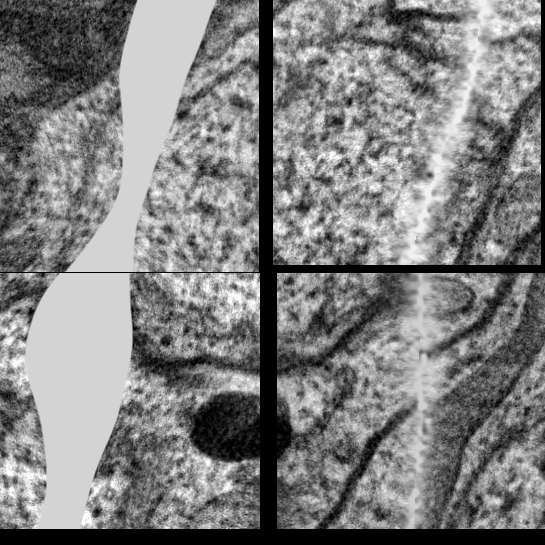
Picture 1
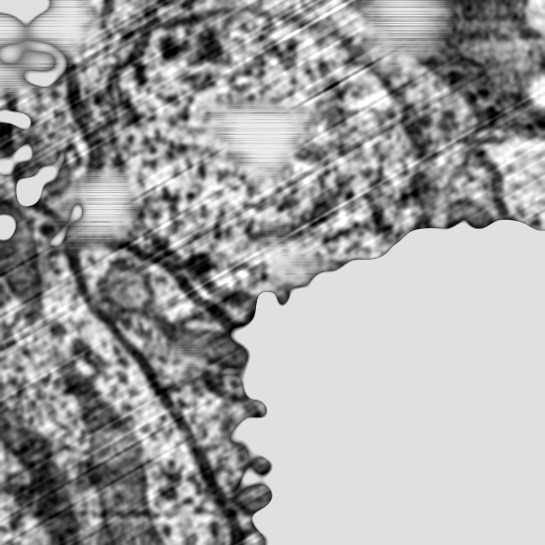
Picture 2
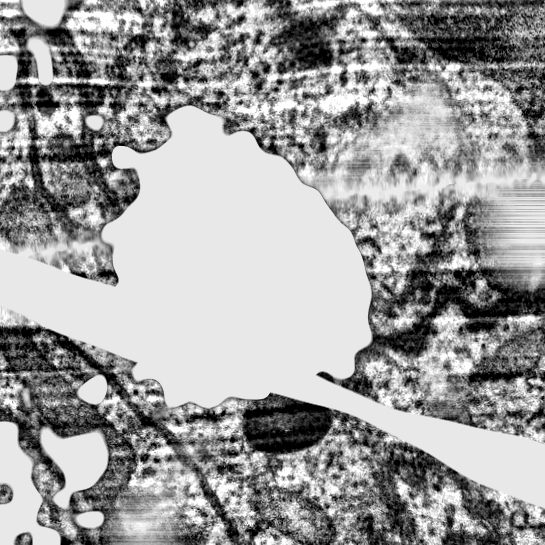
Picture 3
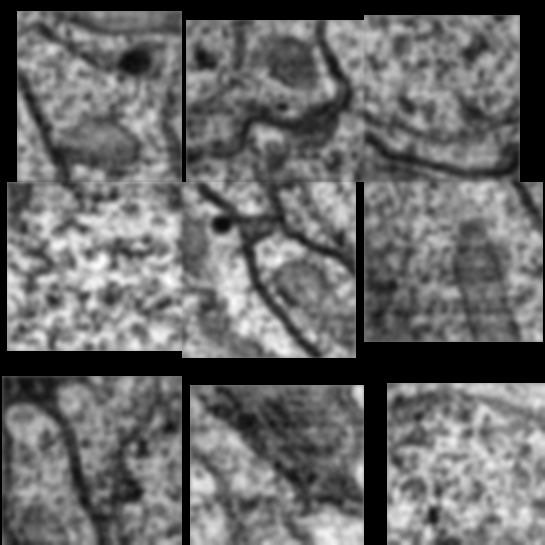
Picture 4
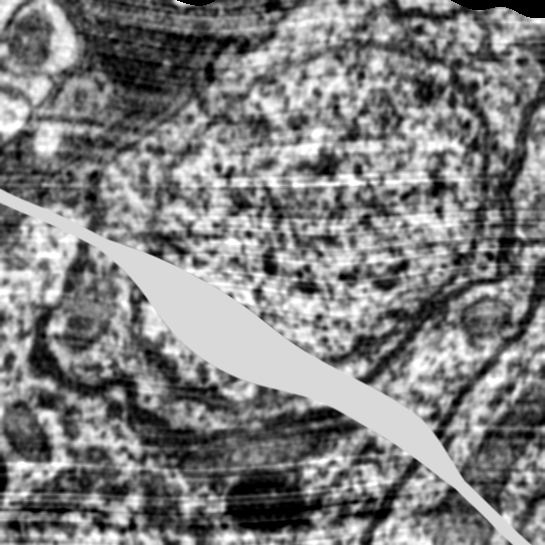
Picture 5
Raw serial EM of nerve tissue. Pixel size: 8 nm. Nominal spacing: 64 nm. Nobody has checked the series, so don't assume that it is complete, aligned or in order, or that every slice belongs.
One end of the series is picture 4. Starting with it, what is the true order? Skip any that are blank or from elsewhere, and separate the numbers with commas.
4, 2, 5, 1, 3

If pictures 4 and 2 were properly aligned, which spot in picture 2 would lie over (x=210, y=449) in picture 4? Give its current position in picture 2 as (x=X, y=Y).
(x=384, y=64)

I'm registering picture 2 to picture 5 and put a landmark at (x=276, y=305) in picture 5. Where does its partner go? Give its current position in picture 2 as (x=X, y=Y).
(x=317, y=257)

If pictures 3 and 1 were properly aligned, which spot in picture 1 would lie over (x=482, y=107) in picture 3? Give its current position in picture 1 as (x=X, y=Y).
(x=61, y=143)

